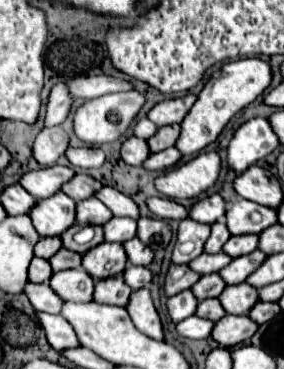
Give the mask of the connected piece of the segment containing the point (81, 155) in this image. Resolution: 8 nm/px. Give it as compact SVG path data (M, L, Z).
M81 146L69 148L67 158L73 166L79 168L101 168L105 162L105 152L99 146Z

